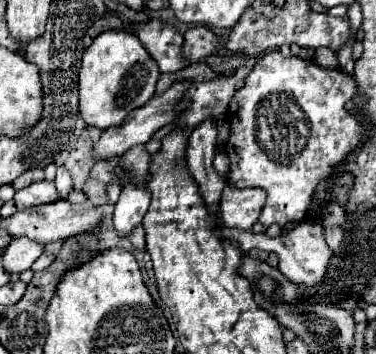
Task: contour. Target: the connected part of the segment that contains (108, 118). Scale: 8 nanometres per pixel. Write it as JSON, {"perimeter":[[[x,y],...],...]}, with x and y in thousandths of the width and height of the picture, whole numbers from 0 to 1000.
{"perimeter":[[[327,85],[263,96],[226,141],[210,198],[210,316],[215,333],[263,367],[322,356],[343,316],[375,305],[412,266],[423,226],[418,175],[396,158],[364,102]]]}

